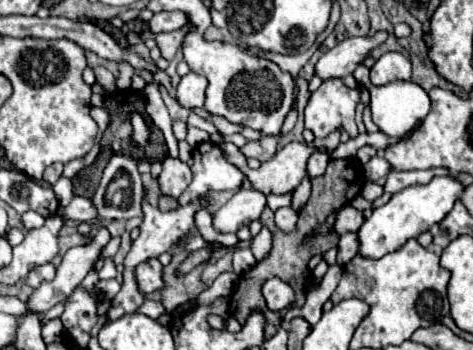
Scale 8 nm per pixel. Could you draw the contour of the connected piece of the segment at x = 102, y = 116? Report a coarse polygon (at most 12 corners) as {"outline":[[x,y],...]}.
{"outline":[[92,108],[90,116],[96,120],[100,132],[98,140],[100,140],[110,116],[108,112],[102,108]]}

